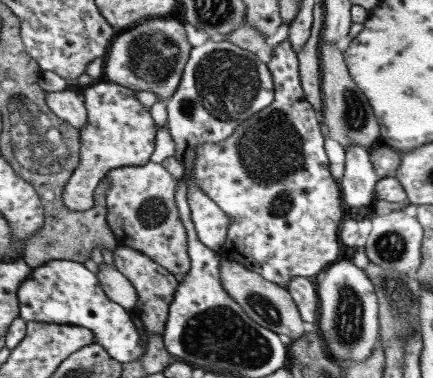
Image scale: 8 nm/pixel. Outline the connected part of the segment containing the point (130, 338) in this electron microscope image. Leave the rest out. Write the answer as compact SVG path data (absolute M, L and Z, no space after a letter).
M55 259L31 269L16 290L18 317L27 321L75 325L89 329L94 342L99 343L106 353L117 362L129 362L141 356L138 330L130 321L126 309L111 302L101 290L97 277L71 259Z

